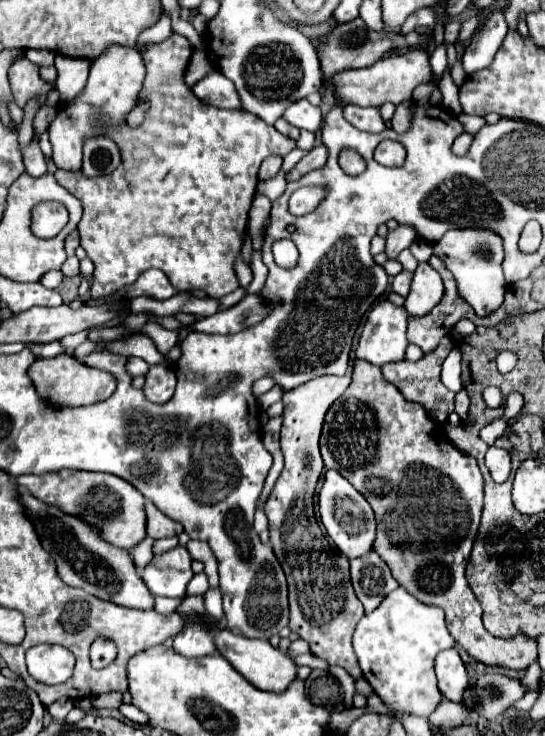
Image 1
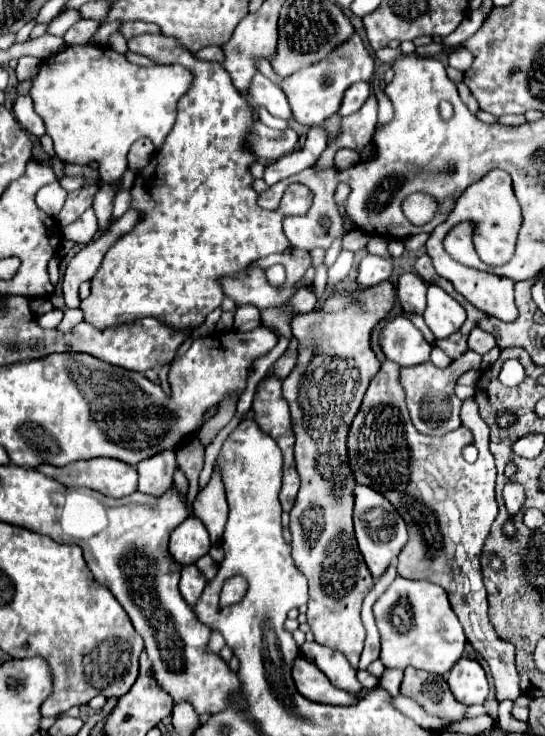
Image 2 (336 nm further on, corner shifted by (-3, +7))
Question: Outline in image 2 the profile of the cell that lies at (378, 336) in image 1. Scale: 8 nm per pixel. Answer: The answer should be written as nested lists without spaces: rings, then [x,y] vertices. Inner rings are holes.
[[[402,315],[392,317],[382,327],[378,343],[384,355],[402,367],[412,367],[428,361],[428,355],[432,351],[424,335]]]

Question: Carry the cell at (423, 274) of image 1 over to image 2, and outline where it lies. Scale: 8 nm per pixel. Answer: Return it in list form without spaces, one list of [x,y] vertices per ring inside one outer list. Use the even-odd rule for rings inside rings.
[[[430,285],[428,287],[428,303],[424,309],[424,321],[436,337],[448,337],[460,329],[466,319],[464,307],[452,299],[444,289]]]

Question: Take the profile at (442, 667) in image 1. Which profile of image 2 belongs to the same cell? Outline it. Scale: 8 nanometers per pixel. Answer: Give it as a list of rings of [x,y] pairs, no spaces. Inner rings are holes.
[[[460,659],[448,677],[450,691],[454,697],[464,705],[480,705],[486,701],[488,695],[488,677],[482,669],[482,665],[474,659]]]

